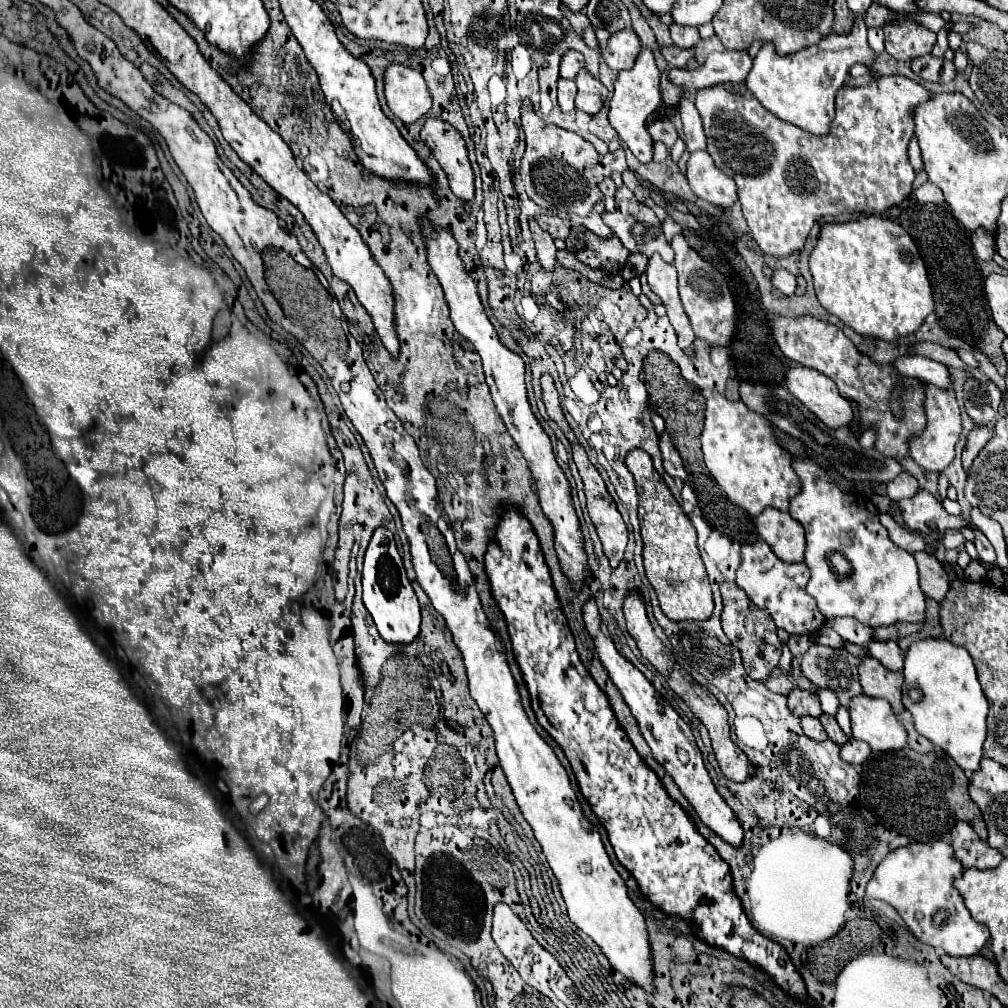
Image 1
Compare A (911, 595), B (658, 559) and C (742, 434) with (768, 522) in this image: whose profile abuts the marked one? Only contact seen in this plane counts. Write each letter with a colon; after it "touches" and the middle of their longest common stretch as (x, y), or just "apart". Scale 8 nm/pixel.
A: touches (803, 530)
B: apart
C: touches (773, 508)

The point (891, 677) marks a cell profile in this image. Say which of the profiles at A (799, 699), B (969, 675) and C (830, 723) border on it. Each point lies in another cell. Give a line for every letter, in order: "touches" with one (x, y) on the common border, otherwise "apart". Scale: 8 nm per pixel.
A: apart
B: touches (901, 692)
C: apart

